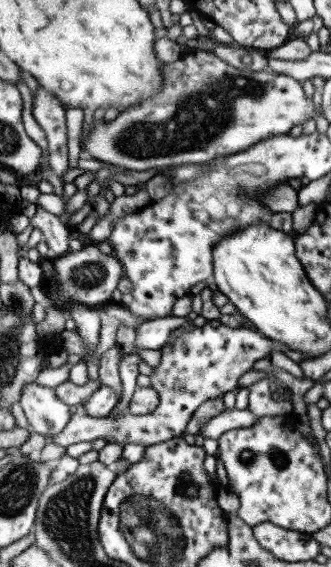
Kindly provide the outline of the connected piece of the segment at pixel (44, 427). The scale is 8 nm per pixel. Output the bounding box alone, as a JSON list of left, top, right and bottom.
[19,383,71,438]

